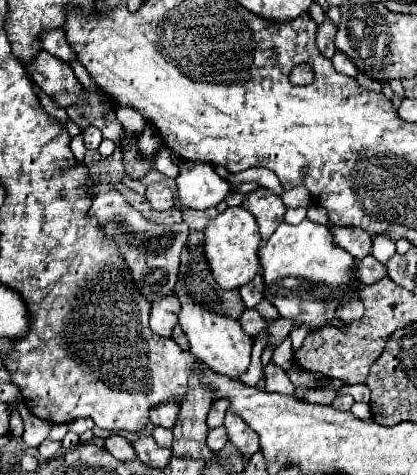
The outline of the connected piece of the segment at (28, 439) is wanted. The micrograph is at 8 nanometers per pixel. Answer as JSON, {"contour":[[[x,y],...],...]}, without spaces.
{"contour":[[[20,403],[16,407],[16,411],[20,411],[20,415],[24,419],[24,437],[22,437],[24,443],[28,447],[38,447],[48,437],[48,431],[50,431],[52,423],[50,421],[42,421],[36,415],[32,415],[24,403]]]}

